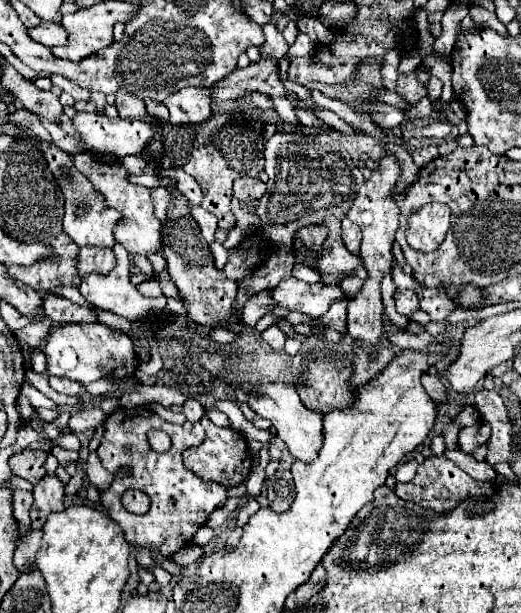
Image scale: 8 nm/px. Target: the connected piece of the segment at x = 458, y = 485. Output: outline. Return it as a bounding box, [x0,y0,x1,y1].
[395,456,493,512]

